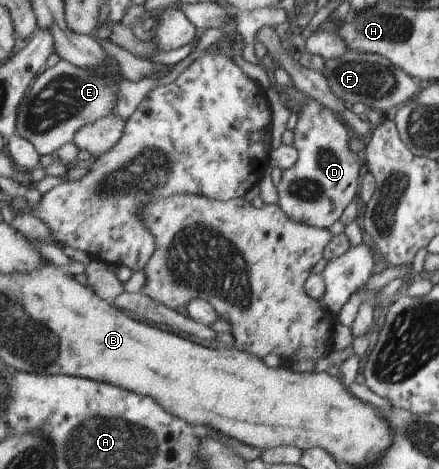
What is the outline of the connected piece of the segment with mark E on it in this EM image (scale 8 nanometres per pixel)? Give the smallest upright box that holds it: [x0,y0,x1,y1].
[16,57,123,155]

